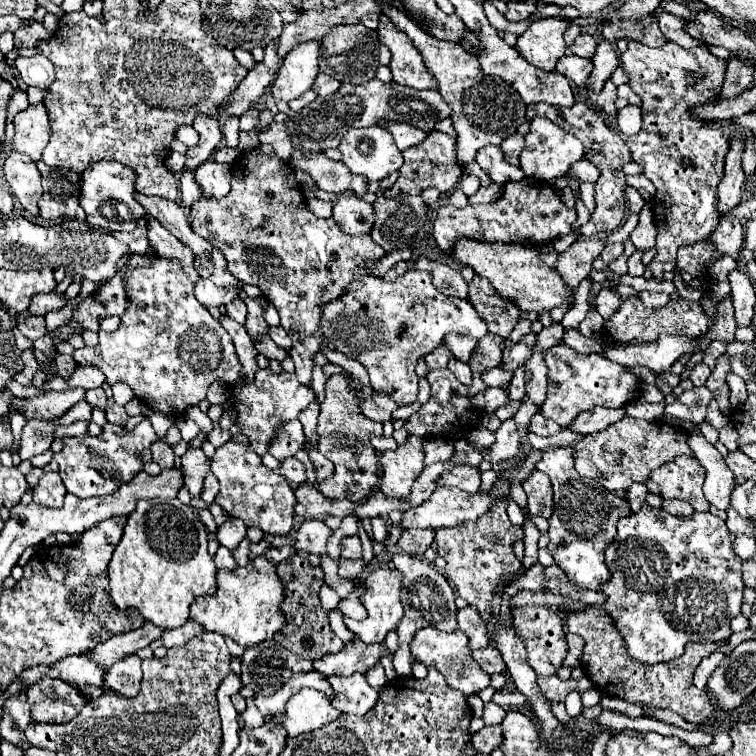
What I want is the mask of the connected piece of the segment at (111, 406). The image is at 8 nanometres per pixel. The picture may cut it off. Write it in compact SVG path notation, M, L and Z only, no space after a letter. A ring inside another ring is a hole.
M105 382L102 385L102 388L105 391L108 398L107 409L106 409L106 417L108 421L112 424L124 427L128 420L128 414L125 408L124 408L124 414L122 414L123 409L122 407L114 403L113 393L108 383Z

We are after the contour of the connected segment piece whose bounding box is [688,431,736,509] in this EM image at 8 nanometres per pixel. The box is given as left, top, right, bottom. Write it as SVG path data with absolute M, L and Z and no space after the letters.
M688 431L688 447L692 449L692 455L700 461L700 465L706 471L704 497L708 499L710 505L718 509L728 509L730 493L736 485L734 475L724 463L724 457L712 443L706 441L706 437L700 431Z

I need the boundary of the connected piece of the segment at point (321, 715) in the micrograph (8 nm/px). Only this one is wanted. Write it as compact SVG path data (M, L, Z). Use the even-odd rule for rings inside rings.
M302 689L286 705L286 715L282 719L288 737L320 729L326 723L336 721L342 715L340 709L332 705L326 693L316 689Z

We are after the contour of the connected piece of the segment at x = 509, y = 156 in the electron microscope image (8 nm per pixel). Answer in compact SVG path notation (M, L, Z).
M514 133L510 135L508 139L502 141L502 151L504 151L504 159L510 163L510 165L518 165L518 155L520 151L524 149L524 137L520 133Z

